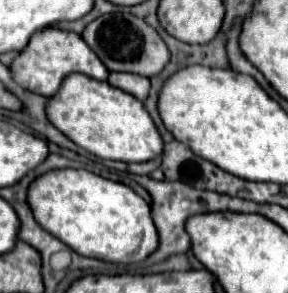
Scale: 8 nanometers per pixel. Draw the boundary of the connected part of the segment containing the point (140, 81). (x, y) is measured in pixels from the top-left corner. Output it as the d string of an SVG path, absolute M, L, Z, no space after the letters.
M109 72L107 82L115 88L121 88L127 94L133 94L139 100L145 100L149 94L149 78L139 78L139 74L115 74Z

